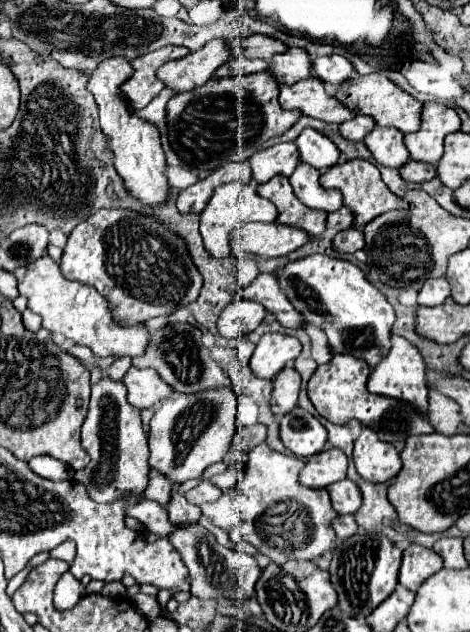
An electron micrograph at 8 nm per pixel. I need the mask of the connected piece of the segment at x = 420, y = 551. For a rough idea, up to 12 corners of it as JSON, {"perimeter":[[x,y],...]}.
{"perimeter":[[425,546],[403,552],[399,584],[411,592],[443,568]]}

